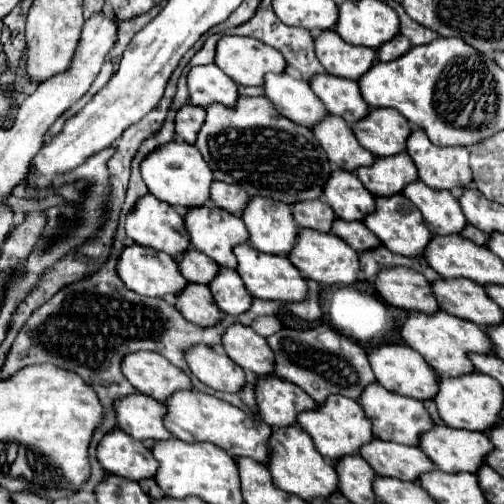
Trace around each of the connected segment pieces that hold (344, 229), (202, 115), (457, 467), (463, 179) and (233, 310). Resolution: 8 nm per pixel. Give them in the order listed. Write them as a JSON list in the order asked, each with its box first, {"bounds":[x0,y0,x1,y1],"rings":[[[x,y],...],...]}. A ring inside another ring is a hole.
[{"bounds":[332,218,380,252],"rings":[[[338,218],[338,220],[334,220],[332,234],[340,236],[356,252],[374,250],[380,246],[380,240],[362,222],[346,222],[346,220]]]},{"bounds":[176,104,206,144],"rings":[[[186,104],[178,110],[176,114],[176,136],[178,140],[186,142],[186,144],[194,144],[196,136],[198,136],[198,128],[202,128],[206,120],[206,110]]]},{"bounds":[420,426,494,474],"rings":[[[434,426],[420,436],[420,444],[436,468],[448,474],[476,474],[486,464],[486,456],[494,450],[494,444],[486,434],[450,426]]]},{"bounds":[406,130,472,190],"rings":[[[414,130],[406,152],[414,160],[420,180],[432,190],[462,190],[472,184],[468,150],[464,146],[440,148],[422,130]]]},{"bounds":[210,268,252,316],"rings":[[[220,268],[220,274],[210,282],[210,290],[220,310],[230,316],[248,312],[252,306],[252,296],[246,292],[246,286],[242,284],[242,278],[236,270]]]}]

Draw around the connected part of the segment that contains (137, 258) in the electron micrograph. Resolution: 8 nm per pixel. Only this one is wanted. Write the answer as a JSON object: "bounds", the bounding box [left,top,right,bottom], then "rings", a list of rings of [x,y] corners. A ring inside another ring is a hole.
{"bounds":[118,244,186,298],"rings":[[[138,244],[126,246],[120,260],[118,260],[118,276],[122,282],[134,290],[140,296],[156,296],[164,298],[166,294],[180,294],[182,288],[186,288],[186,278],[180,274],[180,268],[172,256],[166,256],[164,252],[154,252],[154,248],[142,248]]]}

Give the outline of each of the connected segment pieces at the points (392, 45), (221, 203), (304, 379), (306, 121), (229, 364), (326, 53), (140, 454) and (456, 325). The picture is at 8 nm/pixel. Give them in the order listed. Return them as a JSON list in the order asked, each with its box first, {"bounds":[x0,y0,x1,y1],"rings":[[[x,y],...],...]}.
[{"bounds":[378,34,412,62],"rings":[[[398,34],[394,40],[390,40],[390,42],[386,42],[386,44],[380,46],[380,50],[378,50],[378,60],[380,60],[380,62],[396,60],[398,56],[404,56],[404,54],[410,50],[410,46],[412,46],[410,40]]]},{"bounds":[212,182,250,216],"rings":[[[224,182],[212,184],[212,202],[230,214],[240,216],[242,208],[246,208],[248,200],[250,200],[250,196],[238,186],[230,186]]]},{"bounds":[266,324,376,404],"rings":[[[326,324],[320,326],[320,328],[314,328],[314,330],[300,330],[300,332],[284,328],[276,334],[272,334],[270,338],[266,338],[268,346],[276,354],[276,370],[274,372],[280,378],[290,380],[296,386],[300,386],[306,394],[310,394],[320,404],[330,394],[342,394],[346,398],[358,400],[362,390],[368,384],[376,382],[374,372],[372,372],[370,362],[368,362],[368,356],[366,356],[366,350],[360,344],[356,344],[354,340],[350,340],[346,336],[340,336],[340,334],[338,334],[340,348],[338,350],[328,350],[318,340],[318,334],[322,334],[324,330],[332,330],[332,328],[326,326]]]},{"bounds":[264,72,328,128],"rings":[[[288,72],[266,74],[264,92],[276,110],[288,120],[294,120],[294,124],[314,128],[328,114],[310,84],[292,78]]]},{"bounds":[186,346,246,394],"rings":[[[194,346],[186,352],[190,370],[206,386],[222,392],[238,394],[246,386],[246,372],[226,354],[218,354],[208,346]]]},{"bounds":[316,30,376,80],"rings":[[[334,30],[316,38],[316,56],[328,74],[358,80],[376,62],[376,50],[346,44]]]},{"bounds":[96,430,158,482],"rings":[[[122,430],[106,434],[96,454],[106,472],[118,474],[128,480],[140,482],[146,478],[154,478],[158,472],[158,462],[154,460],[152,452]]]},{"bounds":[400,312,494,378],"rings":[[[436,312],[434,316],[426,316],[426,314],[412,314],[400,330],[404,342],[414,348],[416,352],[422,354],[422,358],[432,366],[434,372],[438,372],[438,376],[442,378],[452,378],[452,376],[460,376],[460,374],[470,374],[474,372],[474,366],[468,358],[468,354],[494,354],[494,344],[490,342],[490,338],[486,336],[486,332],[482,328],[478,328],[476,324],[470,324],[468,320],[450,316],[446,312]]]}]

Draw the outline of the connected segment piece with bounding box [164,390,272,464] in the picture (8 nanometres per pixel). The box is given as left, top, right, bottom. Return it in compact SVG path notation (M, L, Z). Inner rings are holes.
M190 390L190 392L176 392L170 400L166 400L168 416L166 428L174 432L174 438L182 442L212 442L226 450L230 456L248 456L262 464L268 464L270 458L270 426L256 418L256 414L244 412L224 400L218 400L210 394Z

